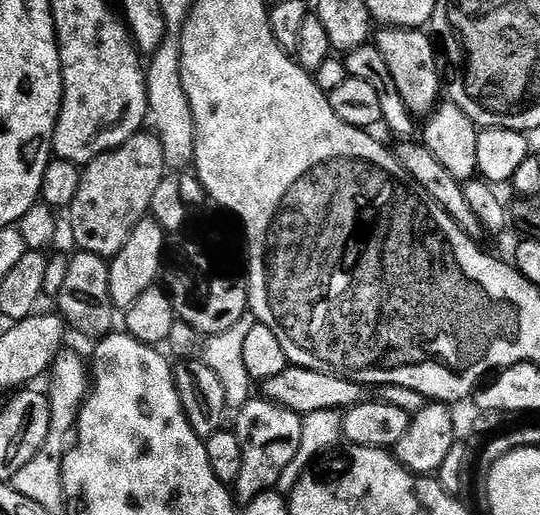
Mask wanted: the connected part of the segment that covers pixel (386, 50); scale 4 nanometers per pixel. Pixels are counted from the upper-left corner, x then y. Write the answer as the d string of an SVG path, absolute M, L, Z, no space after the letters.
M384 26L375 33L374 43L382 54L382 58L386 58L386 67L390 70L392 84L398 90L402 102L406 102L413 117L427 117L437 107L438 101L441 99L441 97L439 98L440 92L442 96L440 68L436 65L438 48L433 37L424 30Z

